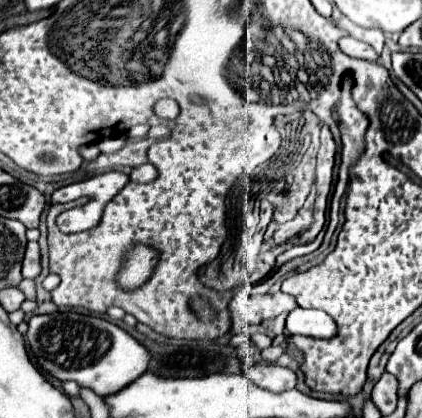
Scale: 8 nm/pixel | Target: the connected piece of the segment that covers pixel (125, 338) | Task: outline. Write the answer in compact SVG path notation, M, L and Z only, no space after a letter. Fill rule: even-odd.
M73 311L51 313L51 315L33 315L29 319L29 331L27 331L25 339L29 343L29 349L35 357L35 361L39 363L39 367L45 373L49 373L51 377L55 377L59 381L73 379L81 387L93 389L97 395L109 395L111 391L121 391L121 387L125 387L125 383L133 383L133 379L137 379L137 375L143 375L147 371L149 359L151 359L151 353L147 351L147 347L143 347L125 329L113 325L107 319L81 315L81 313L73 313Z

